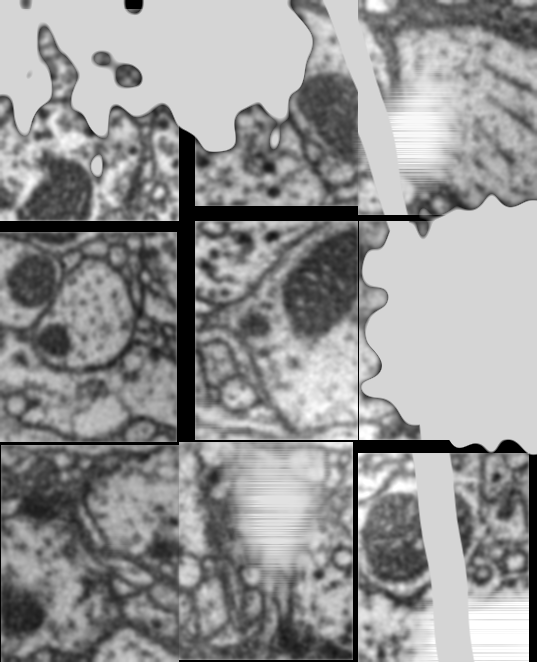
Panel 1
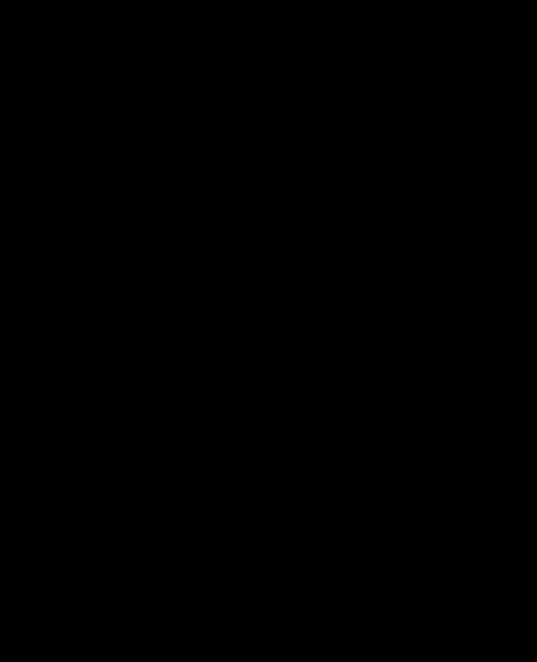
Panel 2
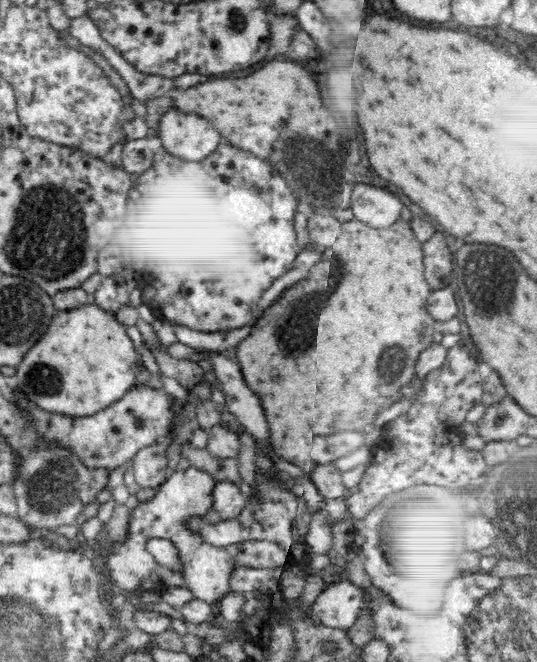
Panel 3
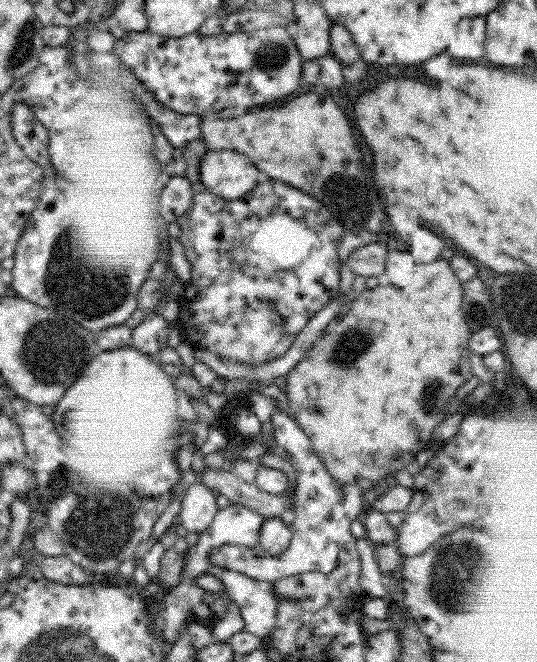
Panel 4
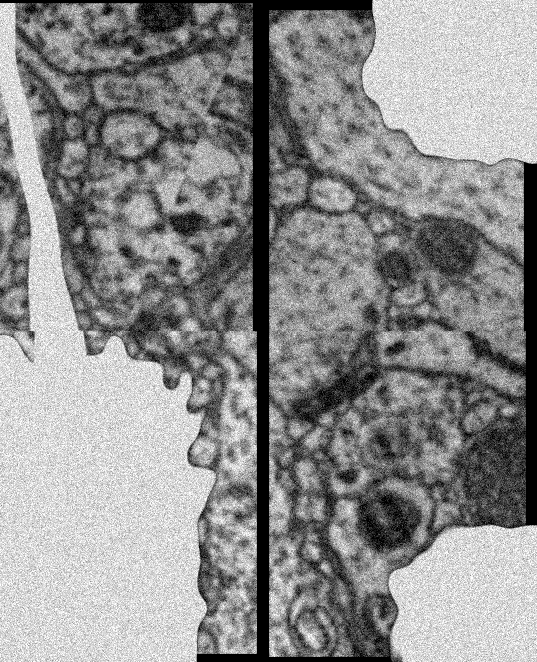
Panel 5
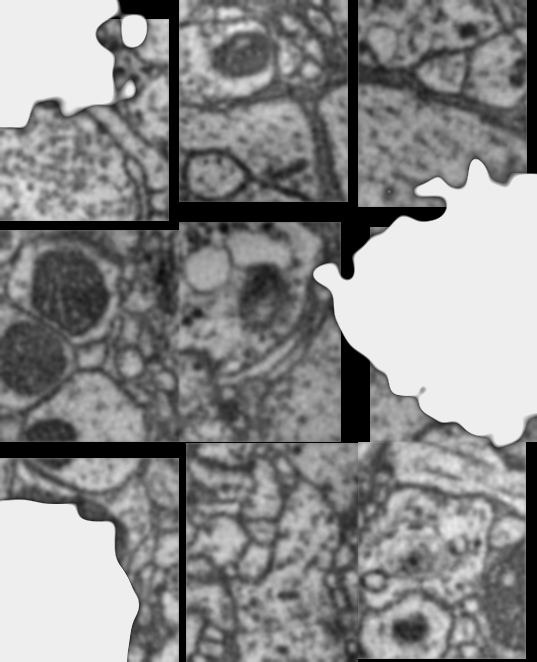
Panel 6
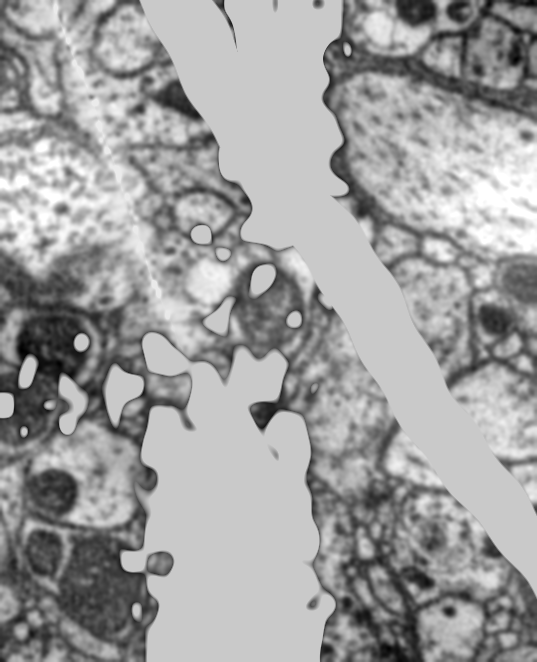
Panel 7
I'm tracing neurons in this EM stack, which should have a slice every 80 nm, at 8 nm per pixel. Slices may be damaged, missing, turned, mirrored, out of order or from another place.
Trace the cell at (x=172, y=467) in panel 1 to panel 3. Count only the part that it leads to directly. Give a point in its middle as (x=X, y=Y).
(x=206, y=572)

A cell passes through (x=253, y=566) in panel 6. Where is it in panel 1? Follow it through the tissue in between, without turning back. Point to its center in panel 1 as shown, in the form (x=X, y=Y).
(x=218, y=450)

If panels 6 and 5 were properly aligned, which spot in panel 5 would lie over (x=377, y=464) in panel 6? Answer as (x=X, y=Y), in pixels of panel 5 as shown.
(x=345, y=358)

